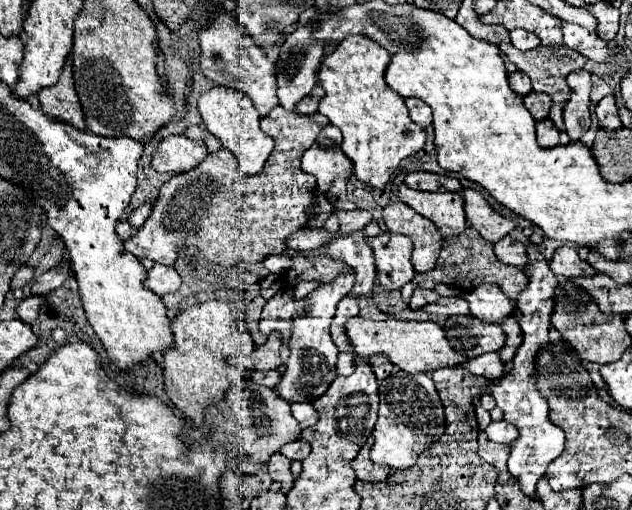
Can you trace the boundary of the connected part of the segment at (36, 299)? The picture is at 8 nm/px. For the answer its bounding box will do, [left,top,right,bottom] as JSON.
[17,295,47,323]

